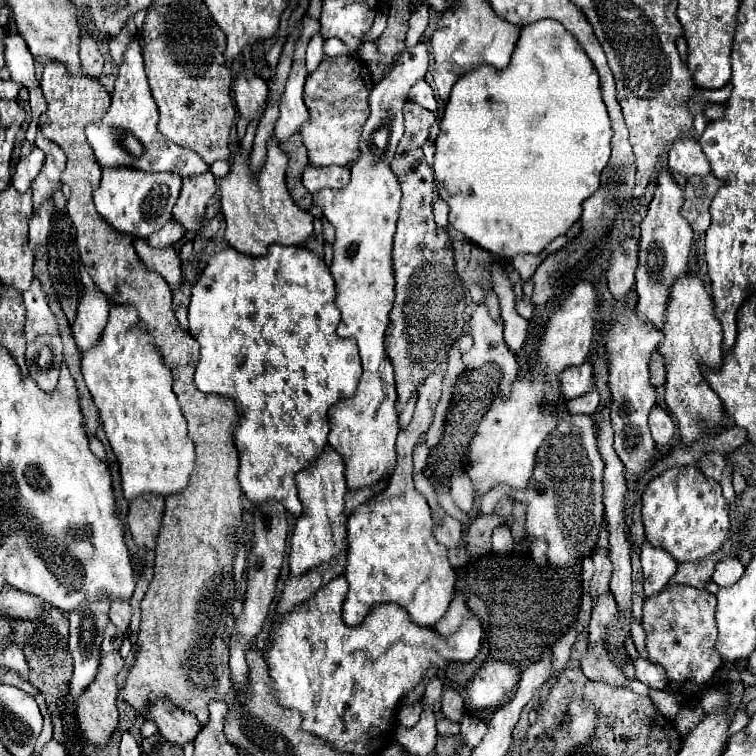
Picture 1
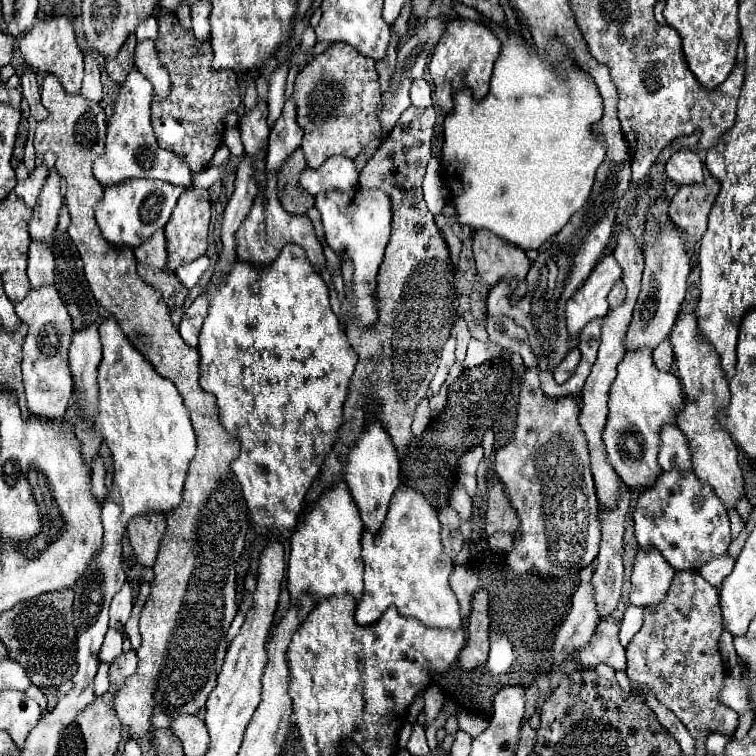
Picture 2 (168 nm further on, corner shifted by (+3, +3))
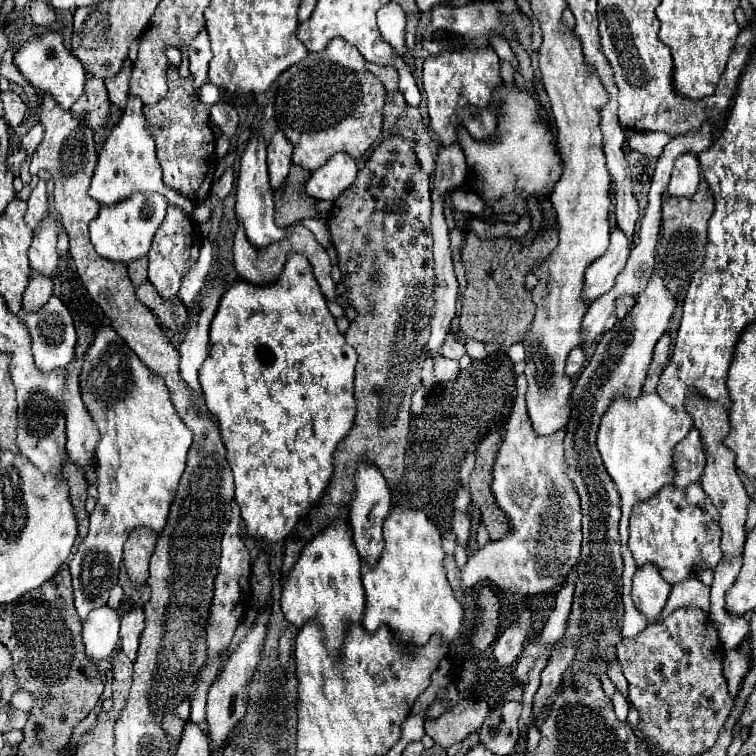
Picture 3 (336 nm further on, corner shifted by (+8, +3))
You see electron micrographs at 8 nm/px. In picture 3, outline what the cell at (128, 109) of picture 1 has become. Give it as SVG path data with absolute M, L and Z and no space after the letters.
M128 97L128 105L126 105L118 125L108 135L108 139L100 151L98 165L96 165L88 193L100 205L120 203L120 201L128 199L132 193L160 193L166 197L168 205L178 207L188 217L192 217L194 203L188 197L176 195L176 193L172 193L172 189L166 189L166 185L162 181L162 169L160 169L156 151L154 151L154 139L150 139L150 135L148 135L146 119L142 115L142 101L138 101L138 97Z

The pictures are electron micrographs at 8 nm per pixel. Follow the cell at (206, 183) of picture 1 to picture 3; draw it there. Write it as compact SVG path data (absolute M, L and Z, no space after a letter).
M170 207L166 211L166 217L162 221L162 225L158 227L150 253L148 253L148 279L154 285L154 289L158 291L160 297L164 299L174 299L178 295L182 277L188 273L188 269L194 265L194 261L198 259L198 249L202 243L202 233L200 227L186 217L180 209Z

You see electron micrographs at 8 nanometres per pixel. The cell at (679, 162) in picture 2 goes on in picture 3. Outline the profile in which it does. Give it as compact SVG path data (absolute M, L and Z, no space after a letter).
M684 153L676 159L668 193L672 197L692 197L700 183L700 161L696 153Z

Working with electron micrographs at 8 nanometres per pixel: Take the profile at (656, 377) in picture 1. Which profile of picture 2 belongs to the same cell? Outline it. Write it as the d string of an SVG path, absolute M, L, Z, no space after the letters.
M667 339L663 343L659 343L657 349L653 351L653 361L655 361L659 371L671 371L671 367L673 367L673 349L671 349L671 343Z

